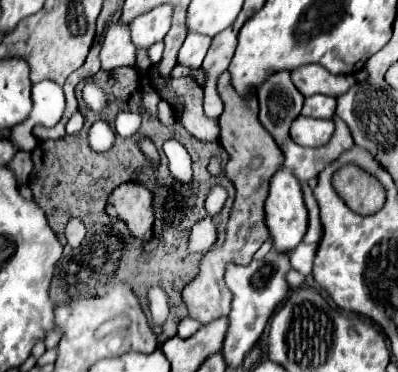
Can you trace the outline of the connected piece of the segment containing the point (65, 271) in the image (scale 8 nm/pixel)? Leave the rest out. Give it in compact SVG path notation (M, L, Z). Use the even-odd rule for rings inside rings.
M147 112L143 116L143 126L135 136L129 138L117 138L113 148L109 152L93 152L87 144L87 128L83 128L75 136L65 136L61 140L47 140L39 142L37 148L31 152L33 156L33 172L31 172L31 190L35 202L45 210L51 228L55 230L59 242L63 244L65 252L63 258L55 266L55 276L51 284L51 298L55 304L61 304L69 298L77 296L95 296L103 294L105 286L115 282L131 282L131 288L151 288L159 286L169 296L169 318L157 326L155 332L159 336L159 344L169 340L173 334L177 334L177 324L187 316L187 308L181 298L181 290L187 282L191 282L197 274L201 254L185 250L185 240L189 246L189 234L195 222L207 216L203 202L207 198L207 192L215 184L223 184L229 190L229 198L221 210L221 214L213 216L213 222L217 228L225 230L233 200L235 200L235 188L233 182L221 174L217 178L209 176L207 164L211 156L219 156L223 162L227 162L227 150L221 144L215 142L199 142L195 140L179 122L179 112L175 114L173 126L163 126L157 116L149 116ZM141 138L153 138L153 144L157 146L161 154L161 162L155 166L145 158L145 154L139 150ZM169 138L185 140L185 148L191 154L193 160L193 180L199 186L199 190L193 190L191 184L179 182L167 168L167 158L161 150L161 144ZM123 182L139 182L139 184L155 184L155 236L149 242L137 240L131 236L127 226L119 218L107 216L107 200L111 192L123 184ZM69 218L81 218L87 228L87 242L85 246L79 246L77 250L71 250L65 242L63 230Z

